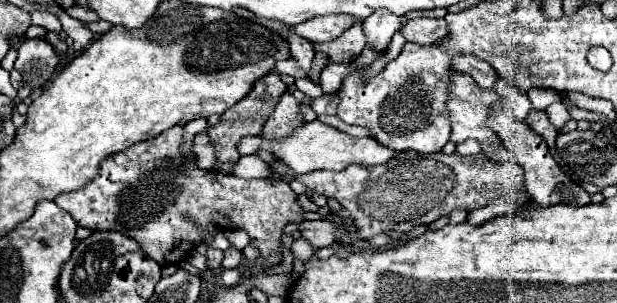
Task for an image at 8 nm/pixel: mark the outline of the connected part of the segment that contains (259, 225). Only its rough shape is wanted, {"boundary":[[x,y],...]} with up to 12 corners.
{"boundary":[[184,127],[100,165],[54,203],[160,267],[242,229],[270,271],[298,195],[204,171]]}

